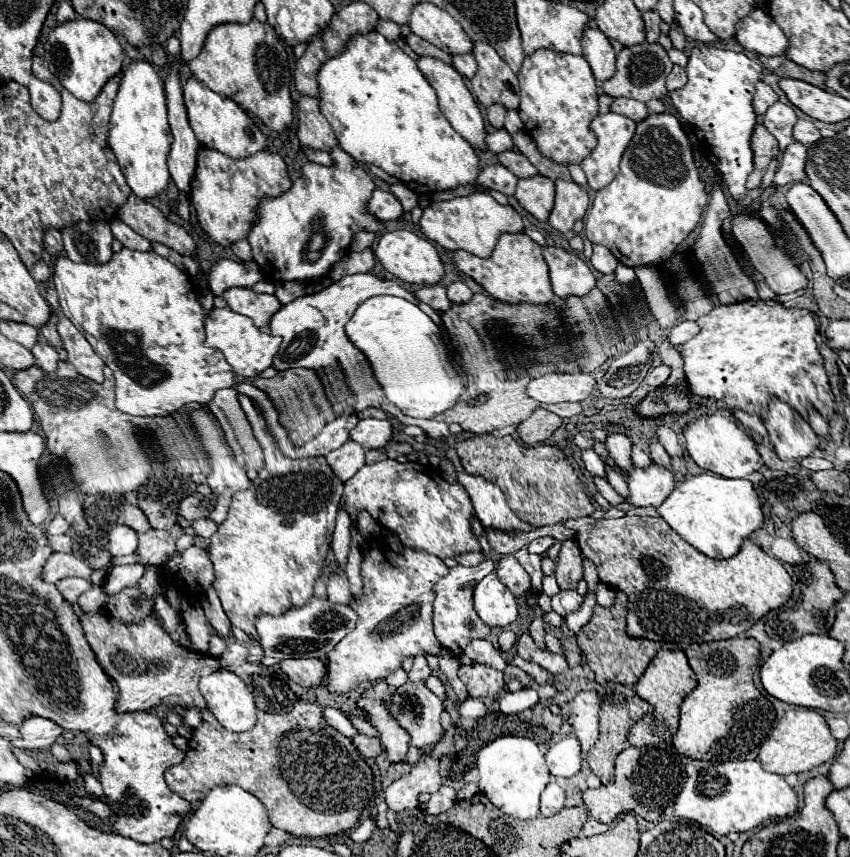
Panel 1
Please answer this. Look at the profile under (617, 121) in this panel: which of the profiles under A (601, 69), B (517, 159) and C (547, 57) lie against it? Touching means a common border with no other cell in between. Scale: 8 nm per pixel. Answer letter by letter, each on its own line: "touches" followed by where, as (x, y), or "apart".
A: apart
B: apart
C: touches (593, 134)

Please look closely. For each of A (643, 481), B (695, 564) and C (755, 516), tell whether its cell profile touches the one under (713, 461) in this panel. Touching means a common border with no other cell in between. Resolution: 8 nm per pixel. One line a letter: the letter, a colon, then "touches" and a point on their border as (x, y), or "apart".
A: apart
B: apart
C: touches (725, 476)

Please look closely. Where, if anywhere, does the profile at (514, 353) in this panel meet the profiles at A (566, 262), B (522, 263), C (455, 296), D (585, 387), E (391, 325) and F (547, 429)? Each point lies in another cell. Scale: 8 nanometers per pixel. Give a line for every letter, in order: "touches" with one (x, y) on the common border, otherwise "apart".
A: touches (579, 296)
B: touches (518, 302)
C: touches (464, 302)
D: touches (527, 391)
E: touches (455, 401)
F: touches (528, 416)

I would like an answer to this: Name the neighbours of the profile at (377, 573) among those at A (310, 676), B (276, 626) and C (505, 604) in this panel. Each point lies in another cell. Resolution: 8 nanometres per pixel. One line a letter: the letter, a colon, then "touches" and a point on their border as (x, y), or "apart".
A: touches (326, 669)
B: touches (348, 632)
C: apart

